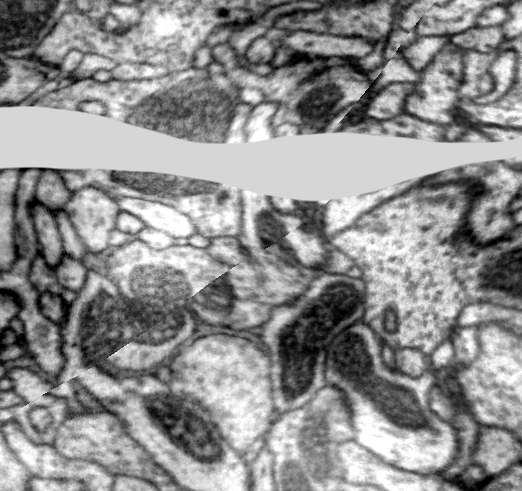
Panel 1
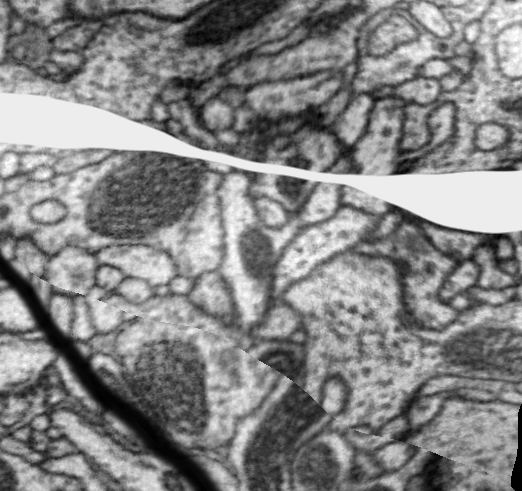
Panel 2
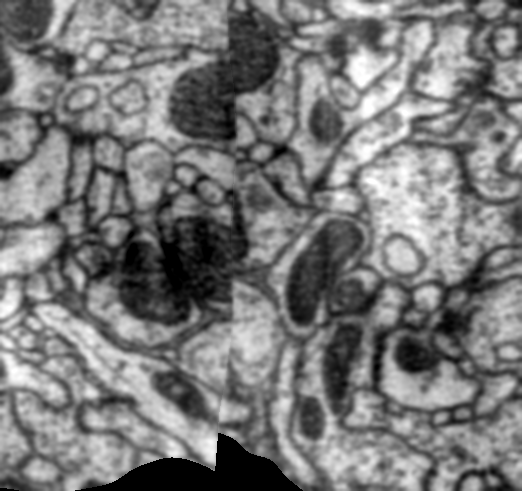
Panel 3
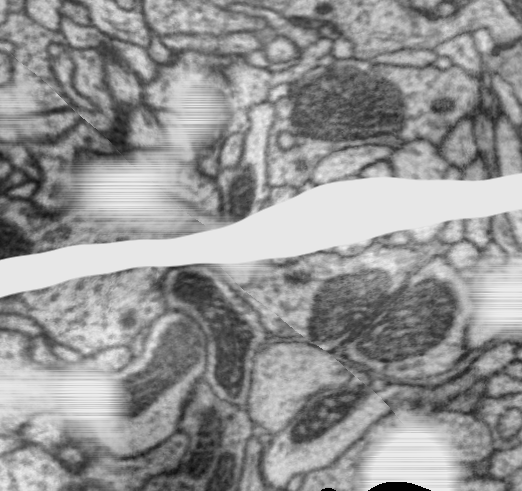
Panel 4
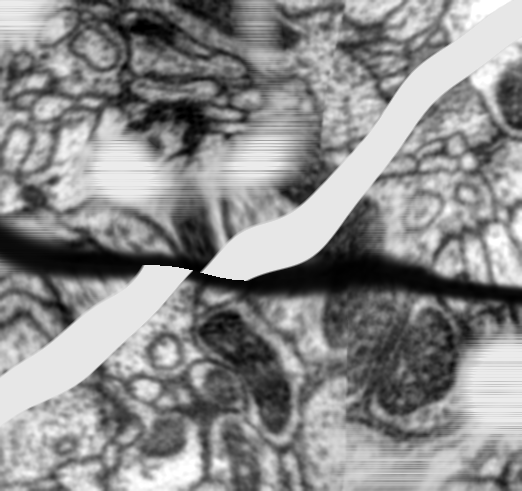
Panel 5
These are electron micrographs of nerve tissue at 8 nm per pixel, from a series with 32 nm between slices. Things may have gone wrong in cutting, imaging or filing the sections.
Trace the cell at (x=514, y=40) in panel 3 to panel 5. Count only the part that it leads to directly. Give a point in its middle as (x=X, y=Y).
(x=16, y=148)

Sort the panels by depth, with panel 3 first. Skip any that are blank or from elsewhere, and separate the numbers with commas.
3, 5, 2, 1, 4

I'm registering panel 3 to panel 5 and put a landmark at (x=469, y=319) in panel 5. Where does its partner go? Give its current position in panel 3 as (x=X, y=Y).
(x=104, y=246)

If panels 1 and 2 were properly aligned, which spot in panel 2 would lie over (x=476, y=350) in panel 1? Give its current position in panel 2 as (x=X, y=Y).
(x=435, y=415)

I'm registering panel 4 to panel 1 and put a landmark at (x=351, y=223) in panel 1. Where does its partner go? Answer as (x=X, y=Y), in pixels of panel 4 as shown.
(x=200, y=212)

